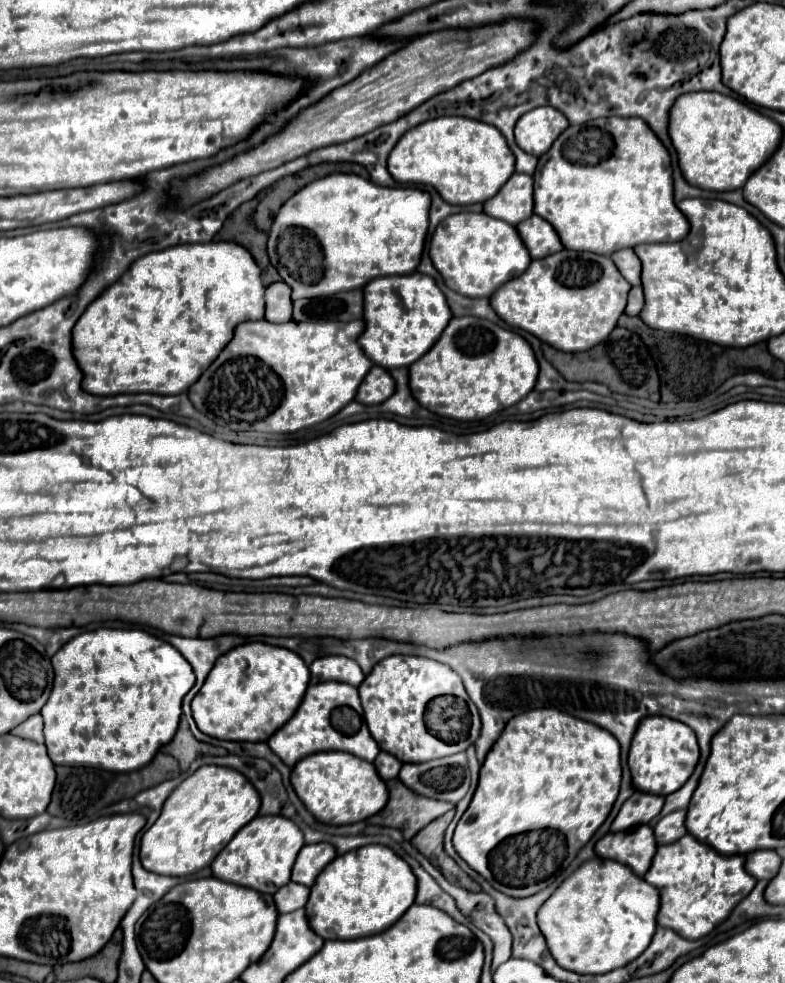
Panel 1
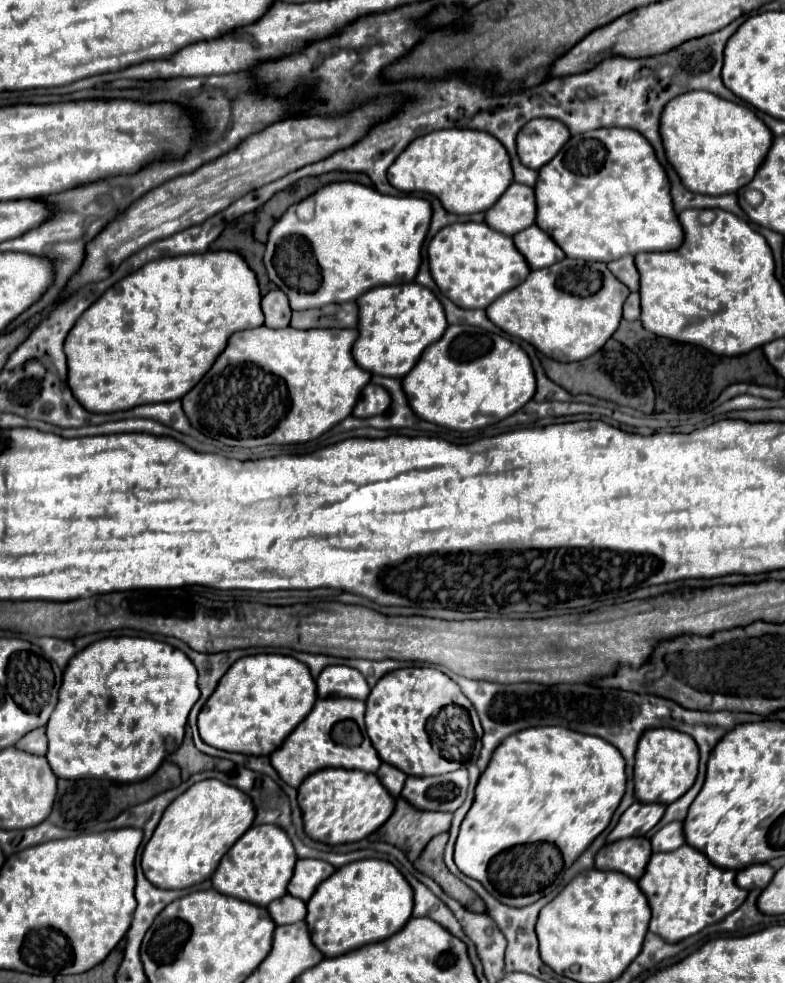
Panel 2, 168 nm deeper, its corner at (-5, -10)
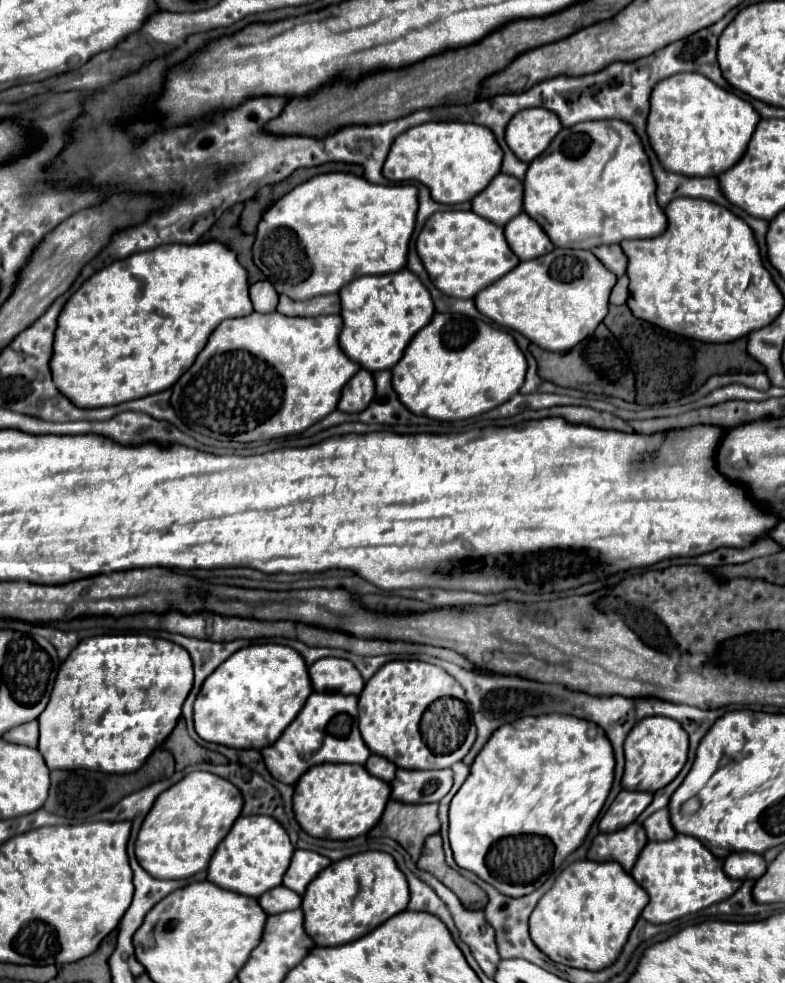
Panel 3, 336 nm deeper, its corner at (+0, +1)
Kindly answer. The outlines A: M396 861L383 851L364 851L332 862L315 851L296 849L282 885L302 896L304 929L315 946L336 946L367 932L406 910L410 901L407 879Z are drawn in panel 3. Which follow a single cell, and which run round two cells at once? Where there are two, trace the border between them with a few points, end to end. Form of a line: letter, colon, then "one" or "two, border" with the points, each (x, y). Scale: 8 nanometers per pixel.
A: two, border (332, 862), (306, 886), (302, 896)

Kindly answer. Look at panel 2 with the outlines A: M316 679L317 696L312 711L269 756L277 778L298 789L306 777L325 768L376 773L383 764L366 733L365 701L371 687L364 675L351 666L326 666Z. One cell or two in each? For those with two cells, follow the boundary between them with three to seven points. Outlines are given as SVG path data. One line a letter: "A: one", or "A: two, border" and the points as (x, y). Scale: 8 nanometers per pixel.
A: two, border (319, 698), (337, 696), (362, 699), (364, 701)

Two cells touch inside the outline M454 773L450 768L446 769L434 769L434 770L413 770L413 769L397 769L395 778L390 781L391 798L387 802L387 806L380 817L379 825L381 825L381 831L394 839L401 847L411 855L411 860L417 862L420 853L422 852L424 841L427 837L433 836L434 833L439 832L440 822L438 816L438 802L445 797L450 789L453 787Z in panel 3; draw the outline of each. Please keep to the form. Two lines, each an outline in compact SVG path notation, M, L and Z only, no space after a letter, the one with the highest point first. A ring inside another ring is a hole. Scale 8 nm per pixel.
M450 768L434 770L397 769L395 778L390 781L391 798L407 804L439 802L453 787L454 773Z
M390 798L380 817L381 831L394 839L417 862L427 837L439 832L438 802L407 804Z

